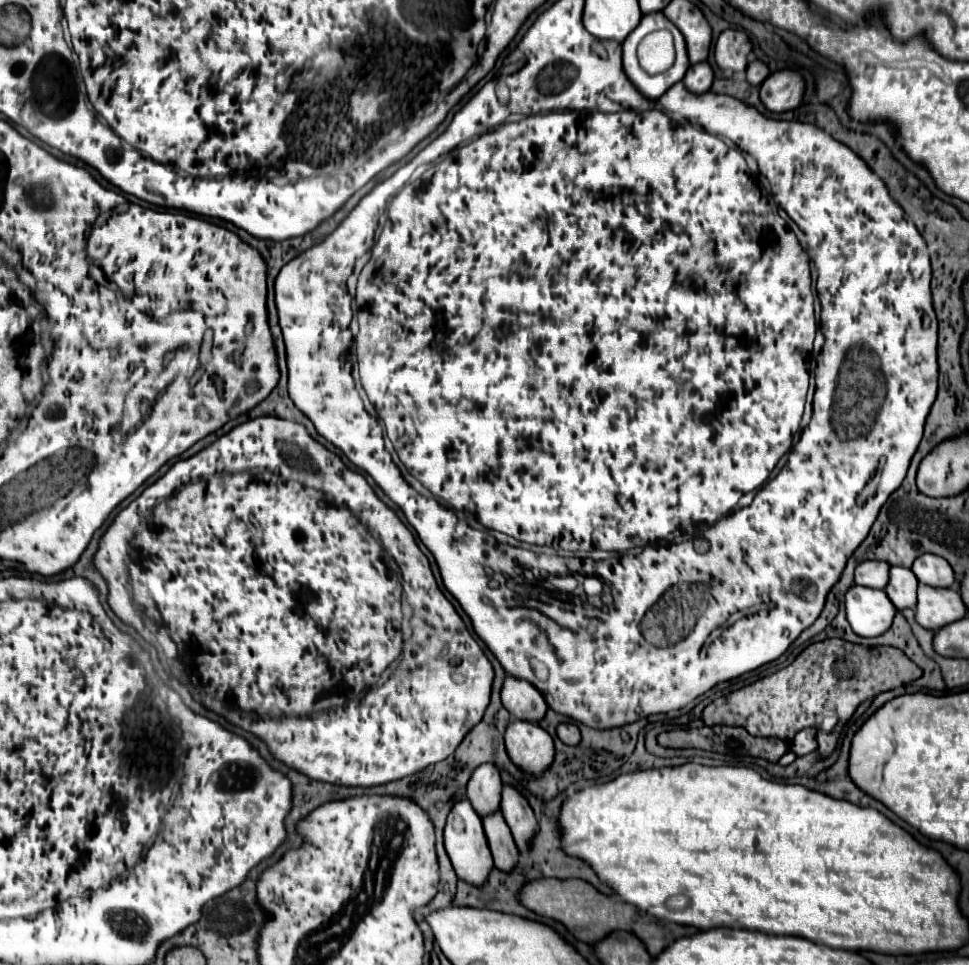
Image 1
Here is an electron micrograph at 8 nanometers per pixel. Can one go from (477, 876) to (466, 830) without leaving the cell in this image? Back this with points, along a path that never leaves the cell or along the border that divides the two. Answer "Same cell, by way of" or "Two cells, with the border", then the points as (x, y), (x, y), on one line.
Same cell, by way of (470, 852)

